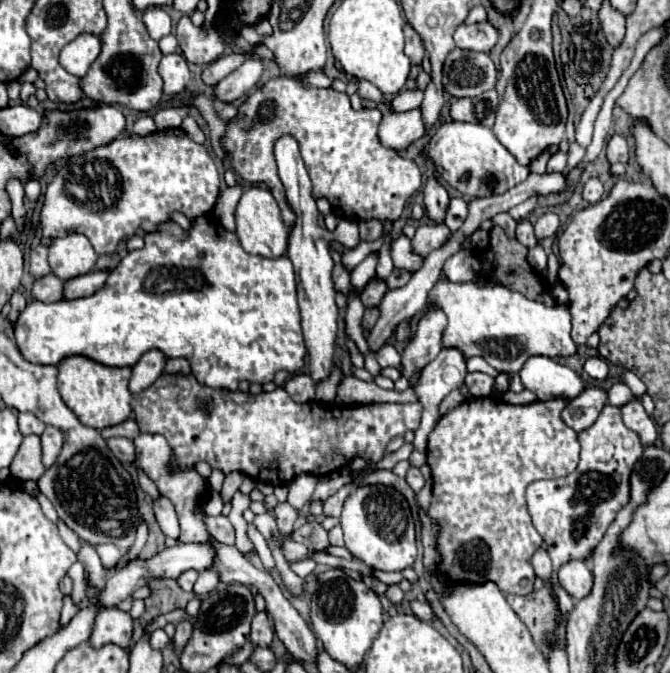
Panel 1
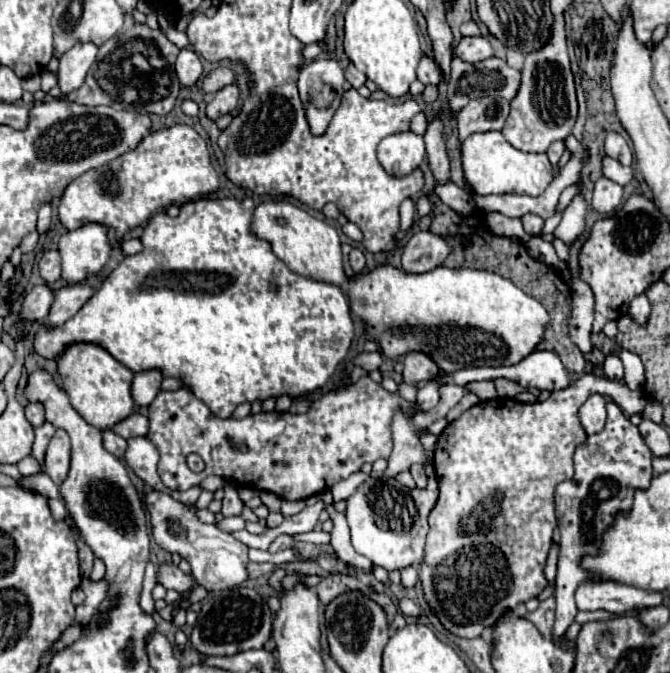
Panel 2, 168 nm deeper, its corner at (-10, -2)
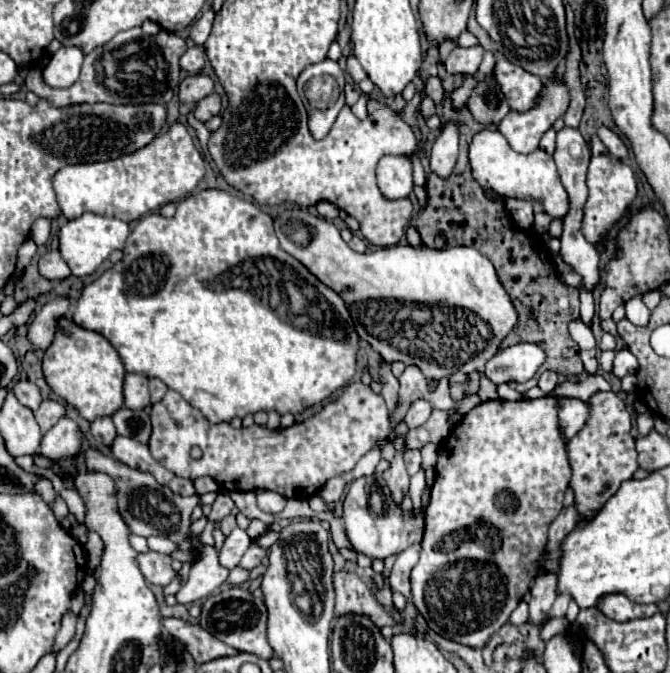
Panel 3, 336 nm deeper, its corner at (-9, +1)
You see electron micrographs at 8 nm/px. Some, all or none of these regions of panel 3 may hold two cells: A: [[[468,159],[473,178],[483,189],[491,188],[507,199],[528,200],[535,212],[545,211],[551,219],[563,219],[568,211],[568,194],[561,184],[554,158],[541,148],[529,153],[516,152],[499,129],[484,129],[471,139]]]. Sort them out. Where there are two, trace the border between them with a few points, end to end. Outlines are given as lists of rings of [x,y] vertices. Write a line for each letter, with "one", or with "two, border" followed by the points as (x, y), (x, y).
A: one

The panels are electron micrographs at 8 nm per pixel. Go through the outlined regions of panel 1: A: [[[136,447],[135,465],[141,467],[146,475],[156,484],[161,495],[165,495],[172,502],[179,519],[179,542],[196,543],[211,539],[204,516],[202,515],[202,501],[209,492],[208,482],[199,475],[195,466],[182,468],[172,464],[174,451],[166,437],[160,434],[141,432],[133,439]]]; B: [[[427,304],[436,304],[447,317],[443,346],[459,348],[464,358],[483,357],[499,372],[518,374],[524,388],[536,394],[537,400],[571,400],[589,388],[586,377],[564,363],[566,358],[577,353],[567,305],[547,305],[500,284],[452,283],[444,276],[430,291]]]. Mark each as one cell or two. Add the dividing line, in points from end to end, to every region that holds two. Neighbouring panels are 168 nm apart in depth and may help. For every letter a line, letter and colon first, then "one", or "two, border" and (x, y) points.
A: one
B: two, border (563, 361), (537, 354), (532, 356), (519, 369), (518, 373)

